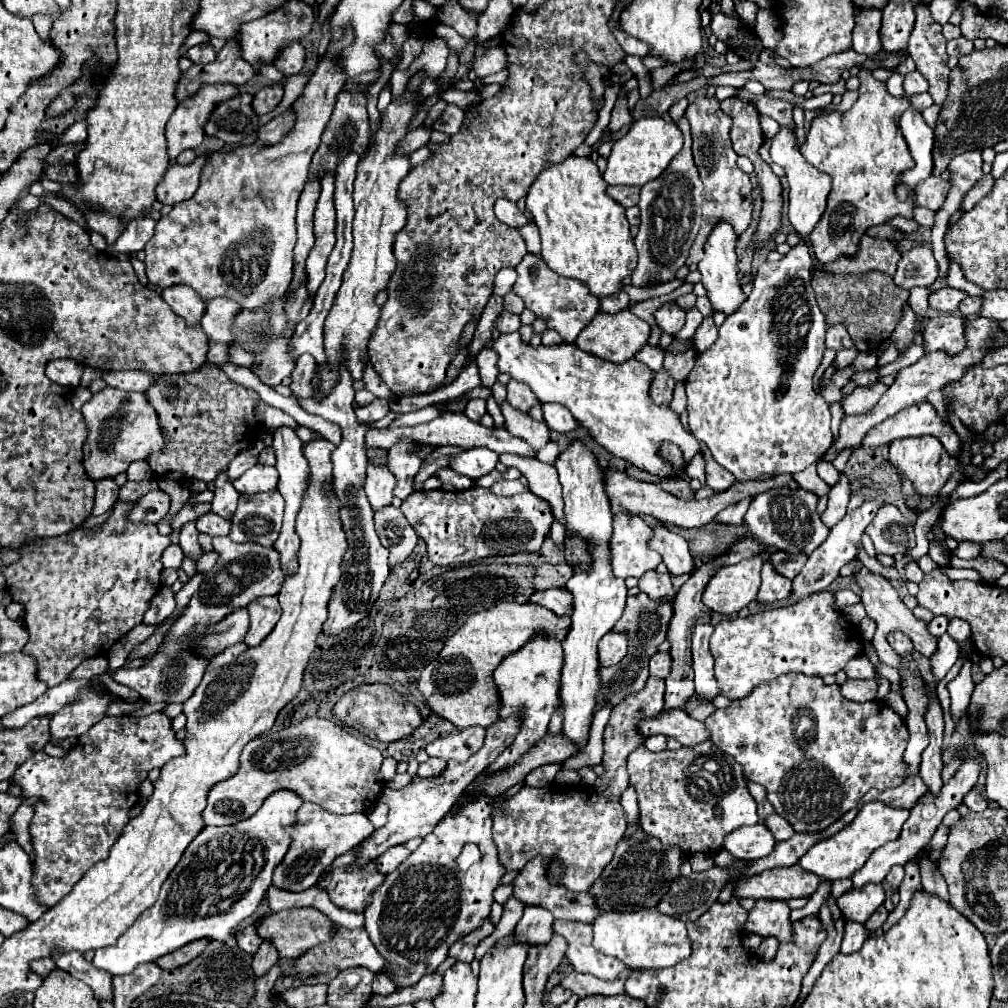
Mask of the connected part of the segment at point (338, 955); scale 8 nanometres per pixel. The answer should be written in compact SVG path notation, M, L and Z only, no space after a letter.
M337 926L337 934L335 938L331 938L329 942L323 942L311 950L307 950L301 958L297 958L295 968L297 972L303 976L305 984L319 984L319 982L331 982L337 972L351 968L351 966L363 966L369 968L371 972L381 972L387 966L387 960L377 952L377 948L373 948L373 942L369 940L365 928L357 928L357 930L347 930L343 926Z

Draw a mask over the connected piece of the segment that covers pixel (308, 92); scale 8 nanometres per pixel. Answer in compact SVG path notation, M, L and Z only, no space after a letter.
M345 36L345 40L341 40L339 44L333 44L327 54L323 56L323 60L317 64L317 70L315 74L311 76L311 80L307 82L305 90L303 90L303 100L297 102L297 110L301 110L301 116L297 116L297 126L293 130L293 136L287 136L285 140L281 140L279 144L275 146L263 146L259 142L253 142L249 146L239 146L239 148L233 148L229 152L213 152L201 172L201 184L197 188L197 192L189 198L189 200L183 200L183 202L177 202L173 206L173 210L163 216L157 226L155 226L155 234L153 238L147 242L145 246L145 266L147 266L147 278L151 284L155 286L161 286L161 288L167 288L167 286L173 286L173 284L187 284L191 286L201 298L215 298L215 296L227 296L227 298L233 298L237 300L239 304L243 304L245 308L249 310L255 310L255 308L261 308L265 304L271 304L271 300L277 300L281 298L289 284L291 284L291 278L293 278L293 246L295 246L295 210L297 210L297 200L299 200L299 194L303 192L303 186L307 182L307 168L309 168L309 162L311 162L311 156L313 152L317 150L319 146L319 140L321 140L321 134L323 134L323 128L325 124L329 122L331 118L331 112L333 112L333 104L335 104L335 98L337 94L343 90L343 84L345 84L345 76L341 76L341 72L335 72L335 52L343 46L349 44L349 40L353 40L353 36Z

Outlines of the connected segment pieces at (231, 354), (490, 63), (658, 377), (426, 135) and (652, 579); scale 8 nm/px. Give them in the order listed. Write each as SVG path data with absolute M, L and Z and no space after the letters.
M233 344L233 346L229 346L227 358L229 358L229 362L233 362L237 366L247 366L249 368L255 362L257 352L245 352L245 348L239 348L237 344Z
M500 46L487 51L473 66L479 78L497 73L505 68L507 56L504 49Z
M659 370L653 378L653 384L651 384L651 400L655 404L669 404L671 398L673 398L673 388L675 388L675 382L673 378L665 372L665 370Z
M421 124L419 128L411 130L411 132L399 142L399 150L405 152L405 154L411 154L411 152L415 152L417 148L425 146L425 144L429 142L429 138L431 138L431 126Z
M649 570L645 572L645 576L639 578L639 590L649 594L651 598L675 598L675 590L671 586L671 576L669 574L659 574L657 570Z

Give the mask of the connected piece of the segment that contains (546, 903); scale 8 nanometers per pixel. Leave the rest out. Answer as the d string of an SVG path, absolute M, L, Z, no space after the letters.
M533 856L533 860L529 860L529 864L525 864L525 868L519 872L519 876L513 880L513 884L515 884L515 890L513 890L515 898L519 898L523 904L539 904L539 906L551 910L551 914L555 918L593 922L599 914L597 904L593 904L593 896L589 896L589 892L569 892L569 888L565 888L565 886L551 886L547 882L543 856Z

